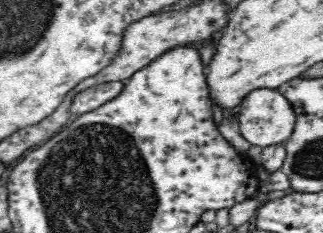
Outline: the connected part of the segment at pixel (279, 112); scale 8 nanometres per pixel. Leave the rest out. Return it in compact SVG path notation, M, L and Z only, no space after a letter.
M257 88L244 96L239 105L240 112L237 118L240 132L251 145L264 148L273 144L284 143L291 135L295 114L292 105L283 93L273 88Z

